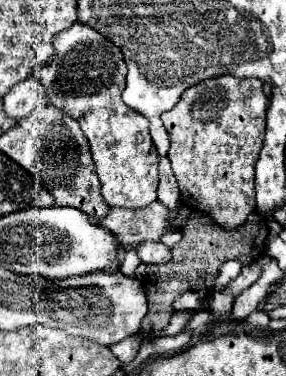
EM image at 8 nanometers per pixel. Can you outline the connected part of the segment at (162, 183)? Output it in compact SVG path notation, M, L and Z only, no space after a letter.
M159 156L159 196L157 196L157 200L175 212L181 206L179 198L181 198L181 194L177 188L177 180L171 172L171 164L165 156Z

